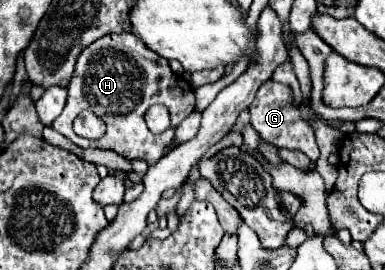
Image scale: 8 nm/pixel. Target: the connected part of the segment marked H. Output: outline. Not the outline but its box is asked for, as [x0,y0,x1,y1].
[52,34,194,166]

